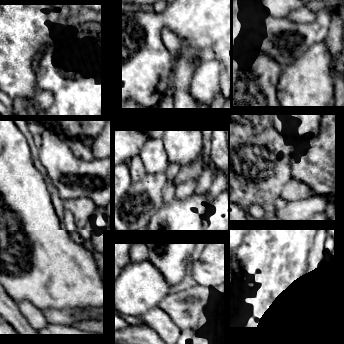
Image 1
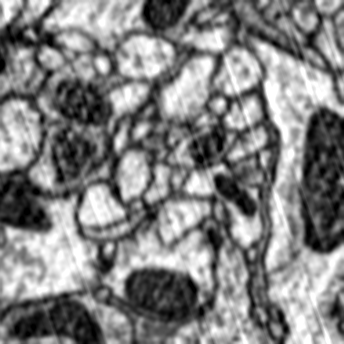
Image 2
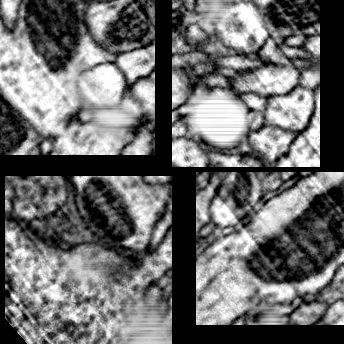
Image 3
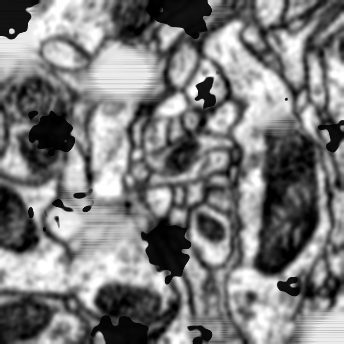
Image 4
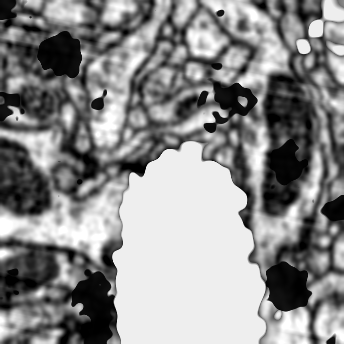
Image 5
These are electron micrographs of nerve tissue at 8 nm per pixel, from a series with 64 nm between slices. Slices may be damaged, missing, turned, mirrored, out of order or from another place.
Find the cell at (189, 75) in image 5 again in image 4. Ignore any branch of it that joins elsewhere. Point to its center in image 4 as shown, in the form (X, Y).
(192, 121)

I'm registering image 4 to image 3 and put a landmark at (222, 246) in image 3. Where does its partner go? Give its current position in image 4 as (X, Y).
(234, 275)

